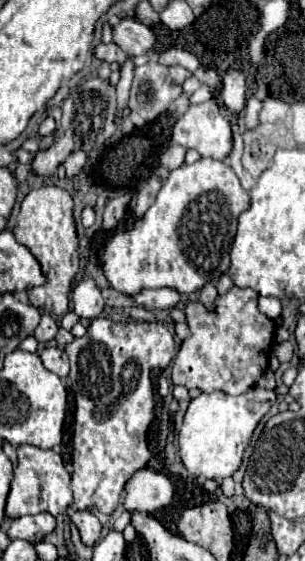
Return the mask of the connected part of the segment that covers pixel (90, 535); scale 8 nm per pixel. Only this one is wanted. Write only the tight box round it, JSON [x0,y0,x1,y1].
[71,511,101,545]

